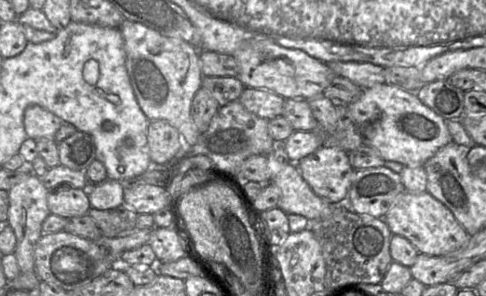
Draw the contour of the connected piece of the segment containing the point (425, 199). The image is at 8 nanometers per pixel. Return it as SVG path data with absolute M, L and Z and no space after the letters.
M427 191L401 193L384 216L393 235L406 238L420 254L444 256L466 245L470 235L455 219L452 212Z

